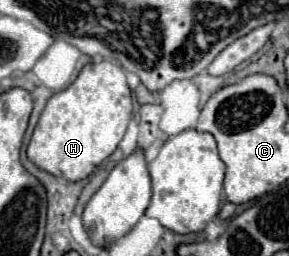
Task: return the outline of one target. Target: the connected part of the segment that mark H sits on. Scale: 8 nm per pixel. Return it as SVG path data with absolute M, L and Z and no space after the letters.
M111 61L89 63L67 89L49 97L31 135L27 157L59 179L81 181L117 149L131 119L131 111L131 89L125 81L123 67Z

